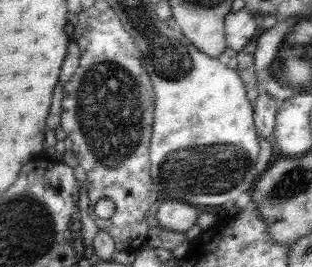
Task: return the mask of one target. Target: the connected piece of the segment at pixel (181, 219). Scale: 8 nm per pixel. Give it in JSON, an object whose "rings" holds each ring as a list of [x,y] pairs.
{"rings":[[[177,199],[161,200],[156,214],[158,226],[177,233],[186,233],[197,220],[197,210]]]}

